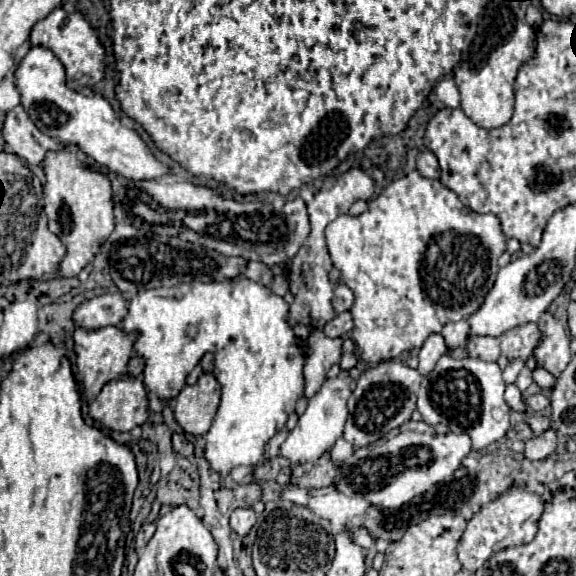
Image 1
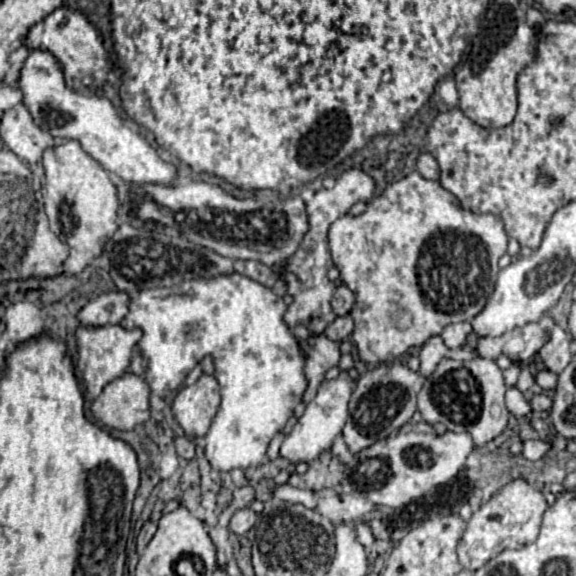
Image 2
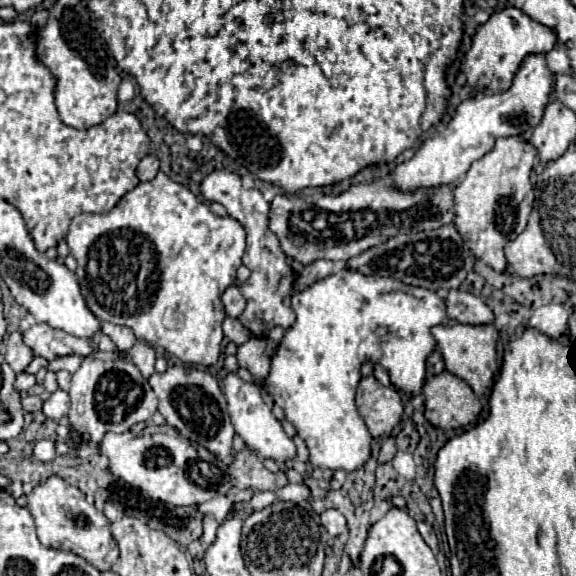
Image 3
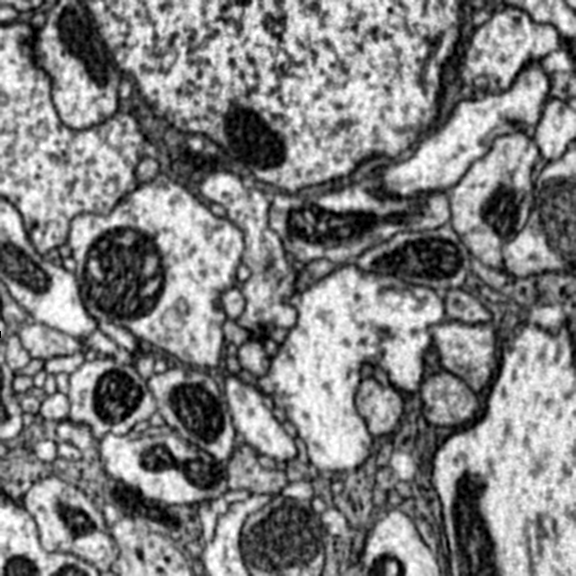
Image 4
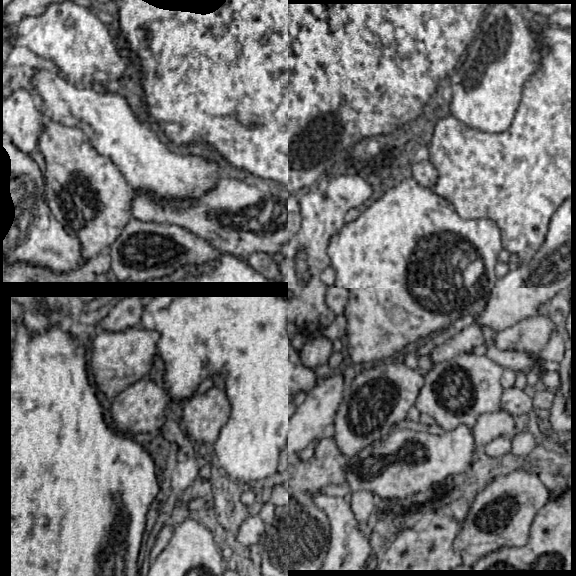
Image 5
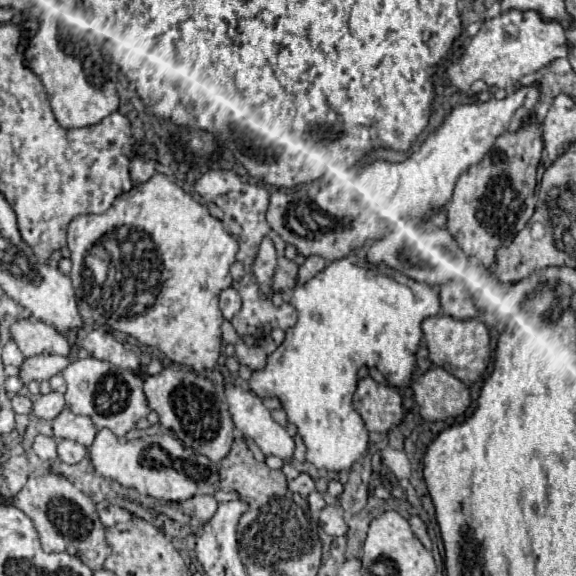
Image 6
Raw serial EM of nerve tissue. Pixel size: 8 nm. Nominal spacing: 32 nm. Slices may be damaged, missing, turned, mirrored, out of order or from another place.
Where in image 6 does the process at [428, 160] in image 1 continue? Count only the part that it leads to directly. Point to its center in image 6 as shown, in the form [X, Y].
[139, 170]

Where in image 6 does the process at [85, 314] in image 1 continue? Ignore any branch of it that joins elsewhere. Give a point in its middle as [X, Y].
[454, 304]

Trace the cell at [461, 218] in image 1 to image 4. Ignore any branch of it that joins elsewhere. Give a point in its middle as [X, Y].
[167, 260]

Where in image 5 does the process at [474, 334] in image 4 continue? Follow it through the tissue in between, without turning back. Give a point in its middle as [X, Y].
[118, 358]

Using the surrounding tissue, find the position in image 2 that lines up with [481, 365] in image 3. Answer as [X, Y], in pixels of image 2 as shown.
[94, 365]

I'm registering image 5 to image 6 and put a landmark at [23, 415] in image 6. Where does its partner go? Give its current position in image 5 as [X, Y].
[543, 411]

